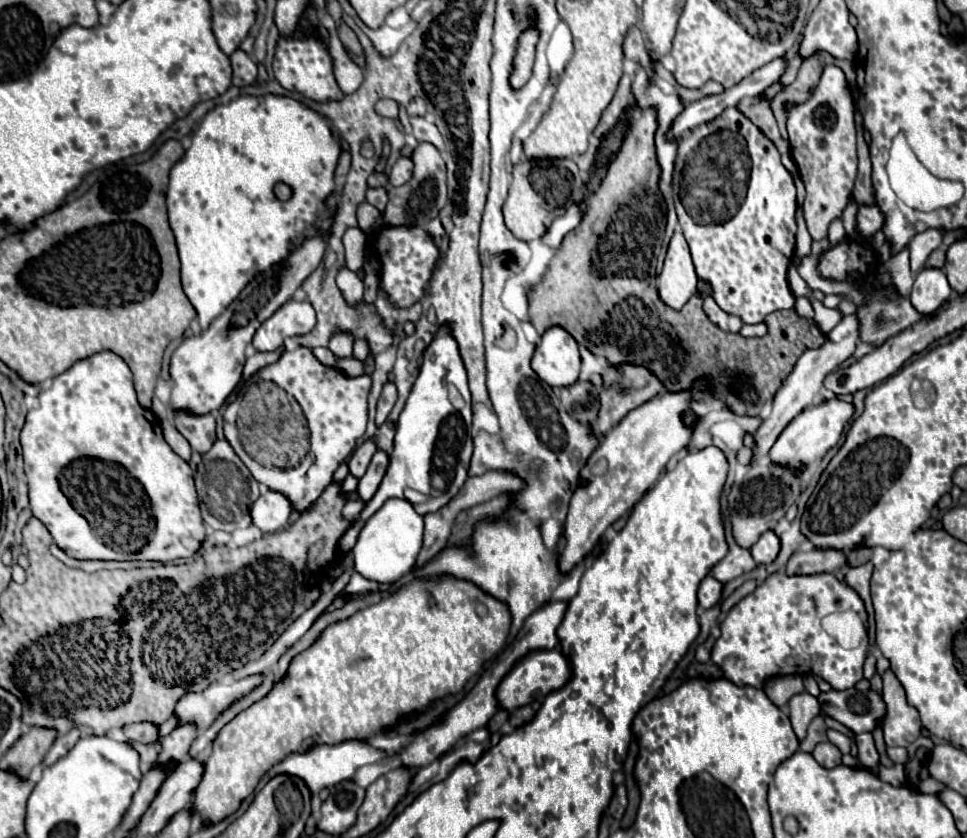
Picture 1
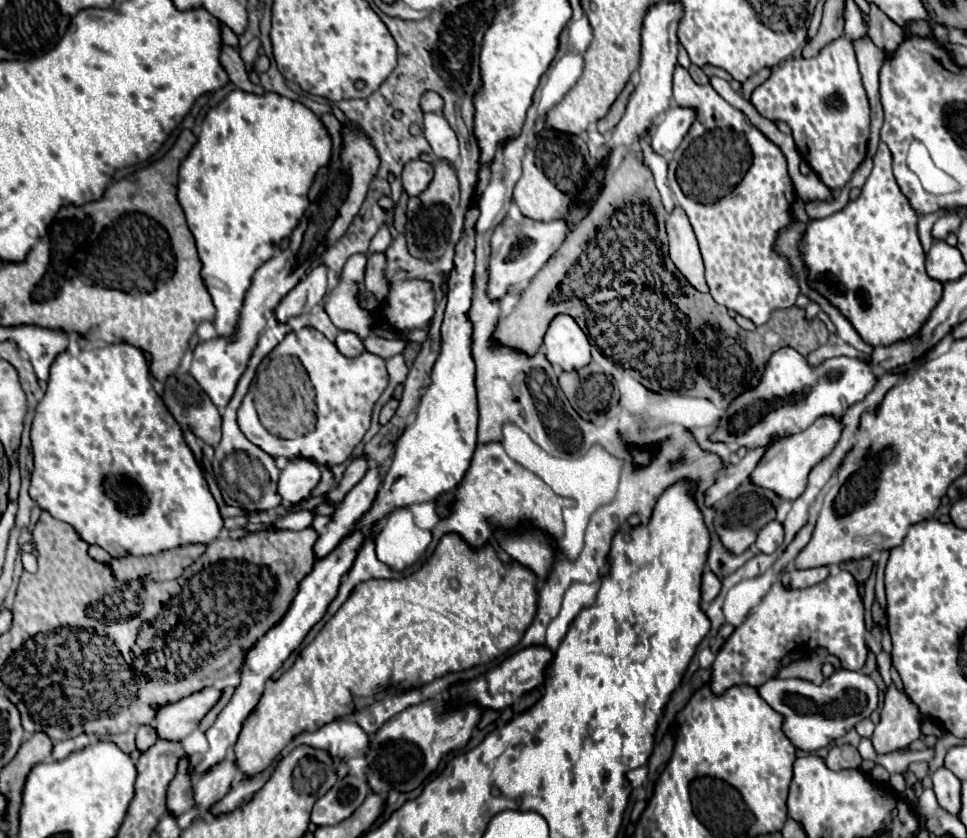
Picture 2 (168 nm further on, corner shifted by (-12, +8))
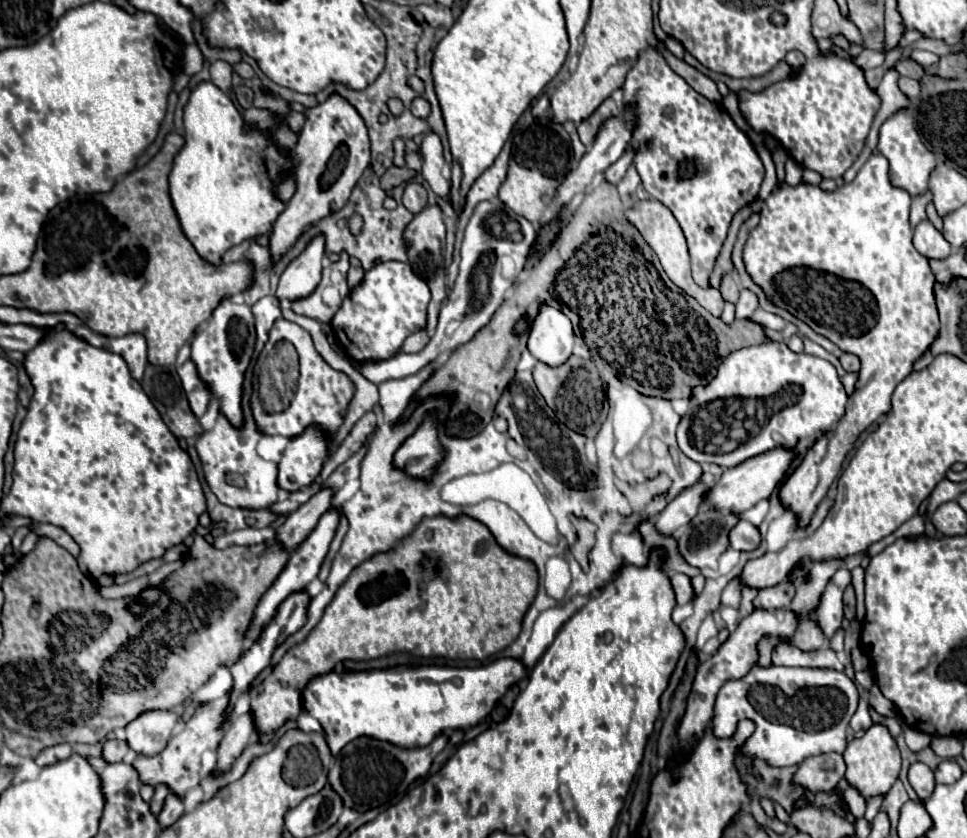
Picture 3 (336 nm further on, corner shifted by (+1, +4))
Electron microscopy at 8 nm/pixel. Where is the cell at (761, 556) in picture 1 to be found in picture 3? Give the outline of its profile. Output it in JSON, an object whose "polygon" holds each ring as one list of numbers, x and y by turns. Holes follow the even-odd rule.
{"polygon":[[739,519,737,525,729,531,729,543,731,543,731,549,737,549,737,551,753,551,761,541,761,535,759,535,759,529,755,525,751,525,749,521,745,519]]}

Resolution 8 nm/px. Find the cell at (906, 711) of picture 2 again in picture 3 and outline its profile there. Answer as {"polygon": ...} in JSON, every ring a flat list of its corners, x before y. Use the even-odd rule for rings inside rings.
{"polygon":[[873,725,863,737,853,739,847,745,847,751,843,753,843,759,845,759,845,765,847,765,847,771,845,771,847,783,853,789,857,789,865,799,889,793,889,789,897,781,899,769,901,769,901,755,899,755,897,743,889,735,889,731,881,725]]}

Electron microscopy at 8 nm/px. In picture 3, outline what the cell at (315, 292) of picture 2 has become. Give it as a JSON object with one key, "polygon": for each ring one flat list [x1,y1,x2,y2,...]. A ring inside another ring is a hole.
{"polygon":[[323,233,315,235,297,259,293,259,279,277,277,297,279,299,303,299,313,293,321,279,321,259,325,255]]}

